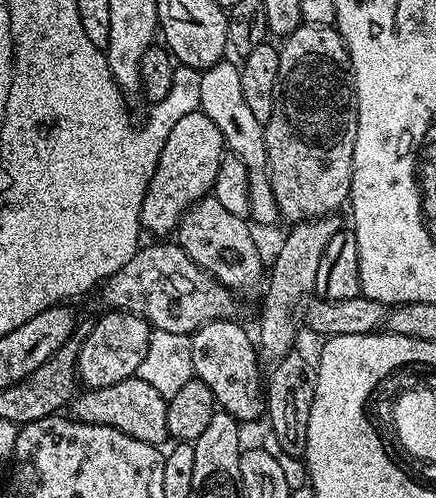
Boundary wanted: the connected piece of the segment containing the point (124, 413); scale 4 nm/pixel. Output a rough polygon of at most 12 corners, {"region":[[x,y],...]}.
{"region":[[136,376],[86,389],[78,422],[155,447],[169,438],[167,399]]}

